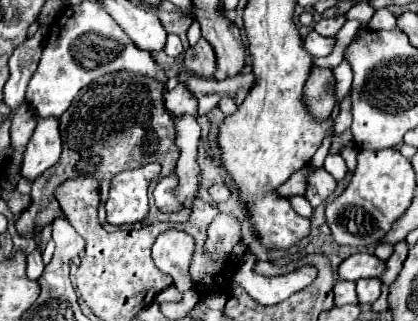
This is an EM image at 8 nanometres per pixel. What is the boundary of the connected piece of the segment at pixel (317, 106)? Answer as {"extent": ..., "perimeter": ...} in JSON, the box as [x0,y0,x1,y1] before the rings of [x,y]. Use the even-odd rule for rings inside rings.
{"extent":[306,67,336,115],"perimeter":[[[314,67],[306,83],[306,95],[310,95],[310,111],[314,115],[330,115],[336,103],[334,71],[330,67]]]}

